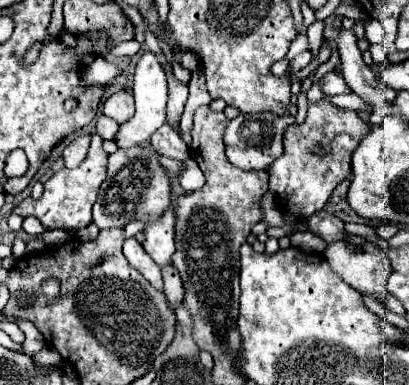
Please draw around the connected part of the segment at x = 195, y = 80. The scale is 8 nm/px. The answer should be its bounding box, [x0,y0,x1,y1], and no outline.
[181,68,211,134]

